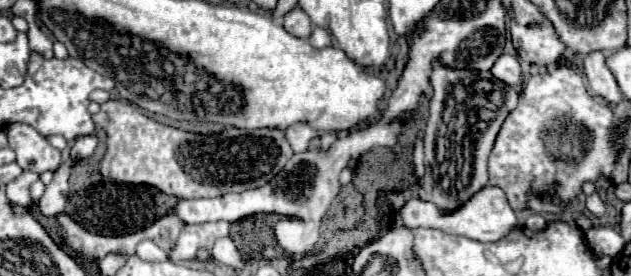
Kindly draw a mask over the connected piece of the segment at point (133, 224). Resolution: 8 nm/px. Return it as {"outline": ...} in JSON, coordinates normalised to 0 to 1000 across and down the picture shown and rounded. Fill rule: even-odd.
{"outline":[[[157,547],[147,569],[141,569],[138,583],[128,576],[116,598],[113,641],[109,641],[109,678],[113,678],[109,736],[103,750],[103,772],[113,779],[122,808],[128,808],[144,844],[201,851],[201,844],[223,837],[227,822],[239,815],[249,786],[258,786],[261,772],[274,764],[274,750],[284,728],[274,707],[249,692],[249,707],[252,707],[252,750],[249,750],[242,678],[236,678],[236,670],[204,670],[201,678],[195,663],[179,663],[157,634],[154,591],[157,591]]]}

